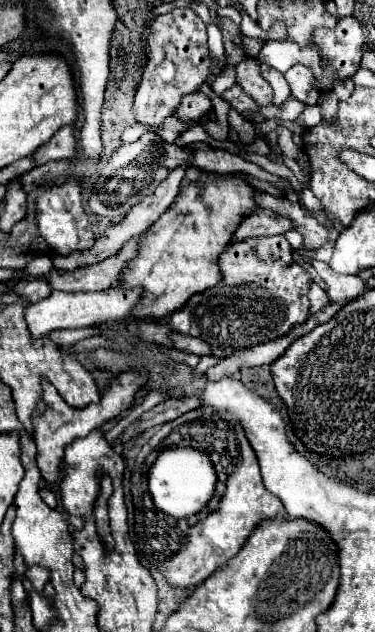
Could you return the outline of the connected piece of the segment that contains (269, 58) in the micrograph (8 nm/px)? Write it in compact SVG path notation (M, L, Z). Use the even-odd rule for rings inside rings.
M266 41L258 59L274 69L278 69L280 73L286 73L292 65L296 63L304 63L308 65L314 77L320 79L323 73L322 67L320 67L320 55L312 49L300 49L296 47L294 43L290 41Z

